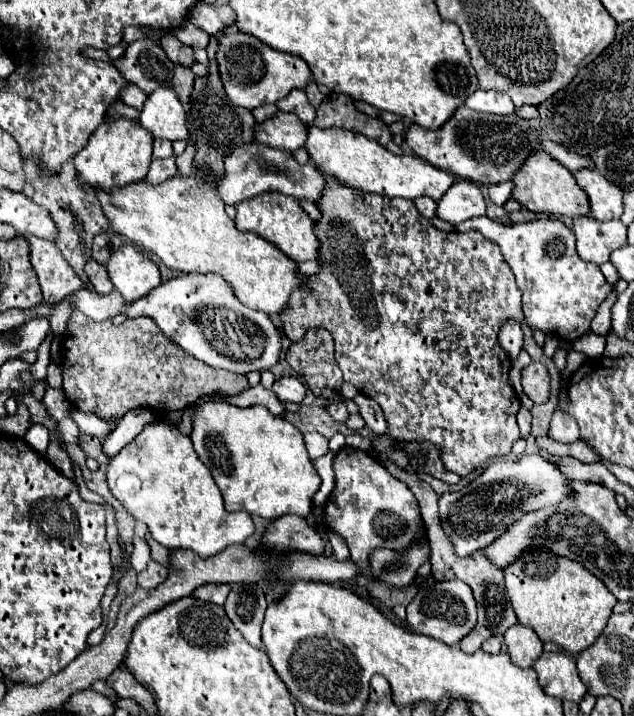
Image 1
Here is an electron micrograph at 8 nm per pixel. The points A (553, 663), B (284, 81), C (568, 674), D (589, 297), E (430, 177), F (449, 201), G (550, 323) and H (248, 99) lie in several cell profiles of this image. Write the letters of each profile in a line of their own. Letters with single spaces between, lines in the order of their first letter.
A C
B H
D G
E
F

